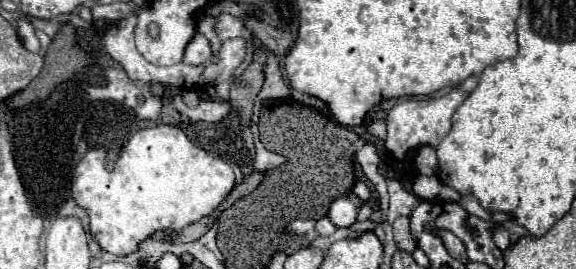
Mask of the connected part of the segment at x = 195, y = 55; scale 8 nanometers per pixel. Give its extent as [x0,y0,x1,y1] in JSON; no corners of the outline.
[183,32,211,64]

